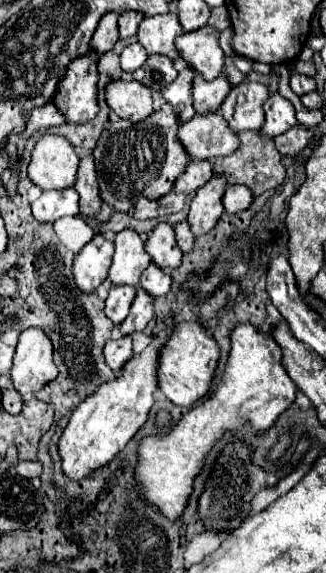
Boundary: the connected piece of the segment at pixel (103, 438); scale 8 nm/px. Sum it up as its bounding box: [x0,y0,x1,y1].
[58,331,168,481]

